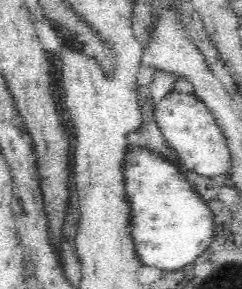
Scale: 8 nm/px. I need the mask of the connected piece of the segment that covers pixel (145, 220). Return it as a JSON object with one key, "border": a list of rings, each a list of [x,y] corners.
{"border":[[[129,145],[125,156],[125,191],[132,210],[131,235],[141,263],[171,272],[195,262],[215,240],[215,216],[186,180],[181,167],[147,147]]]}

